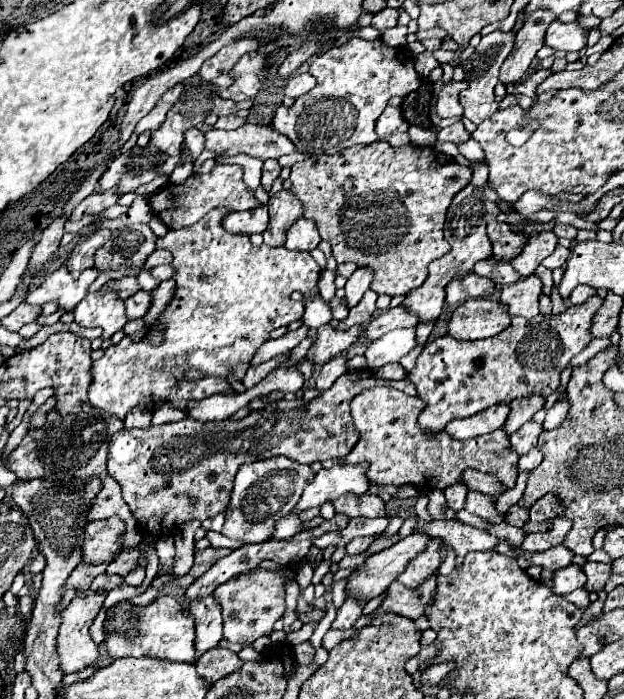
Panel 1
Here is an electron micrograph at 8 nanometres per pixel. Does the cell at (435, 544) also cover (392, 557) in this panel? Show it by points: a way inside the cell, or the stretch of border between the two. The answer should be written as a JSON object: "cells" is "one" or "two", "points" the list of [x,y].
{"cells":"two","points":[[397,581],[398,576],[406,571],[408,565],[428,548],[431,538]]}

